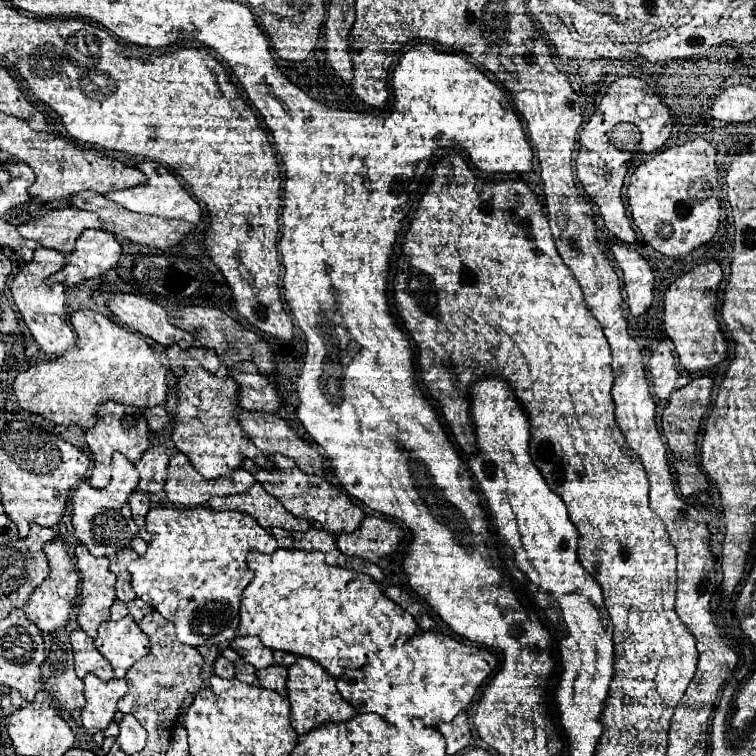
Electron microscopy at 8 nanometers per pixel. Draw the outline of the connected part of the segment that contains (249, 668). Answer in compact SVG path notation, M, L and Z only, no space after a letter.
M238 658L234 662L236 666L236 678L240 682L246 682L246 684L258 684L258 678L256 678L256 668L252 664L248 664L244 658Z

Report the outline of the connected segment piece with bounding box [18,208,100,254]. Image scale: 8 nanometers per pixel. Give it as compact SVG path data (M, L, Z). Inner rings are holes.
M60 208L50 210L36 220L30 220L18 226L22 238L32 238L38 244L68 254L74 250L76 238L86 228L100 228L98 216L86 210L76 208Z

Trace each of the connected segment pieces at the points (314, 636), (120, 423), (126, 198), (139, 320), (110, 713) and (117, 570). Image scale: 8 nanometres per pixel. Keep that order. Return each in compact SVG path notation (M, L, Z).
M280 548L270 556L250 552L246 556L246 562L248 568L254 572L254 580L242 594L238 634L258 636L262 644L270 650L284 650L296 656L312 658L336 678L342 676L342 672L360 670L370 662L382 660L384 648L402 648L404 642L414 636L418 628L414 616L388 600L370 576L350 568L328 566L326 562L322 562L322 552Z
M106 402L102 406L98 422L94 424L94 428L86 432L86 442L94 458L94 468L90 472L88 482L90 486L96 486L96 488L104 488L110 482L110 462L112 462L114 452L124 454L128 460L138 460L144 454L144 450L150 446L146 420L136 410L132 412L126 406L120 406L116 402Z
M138 162L136 168L140 172L146 174L146 184L134 186L134 188L126 188L126 190L114 190L104 194L108 200L114 200L116 204L122 204L124 208L138 212L138 214L154 214L154 216L162 216L162 218L178 218L178 220L186 220L192 224L198 224L202 218L202 210L198 206L198 202L180 186L180 182L176 180L176 176L160 162Z
M118 292L108 300L108 308L126 328L152 338L162 346L178 344L180 348L190 348L194 344L194 338L188 332L172 326L164 308L146 296Z
M98 676L84 678L84 698L86 704L80 712L82 726L90 736L98 730L106 730L108 724L114 720L116 702L128 692L126 680L112 678L110 682L98 680Z
M116 562L114 568L112 568L112 572L114 572L116 578L118 578L118 580L116 580L116 598L122 600L122 602L134 600L136 594L134 594L132 586L130 586L130 574L128 574L128 570L126 570L120 562Z

